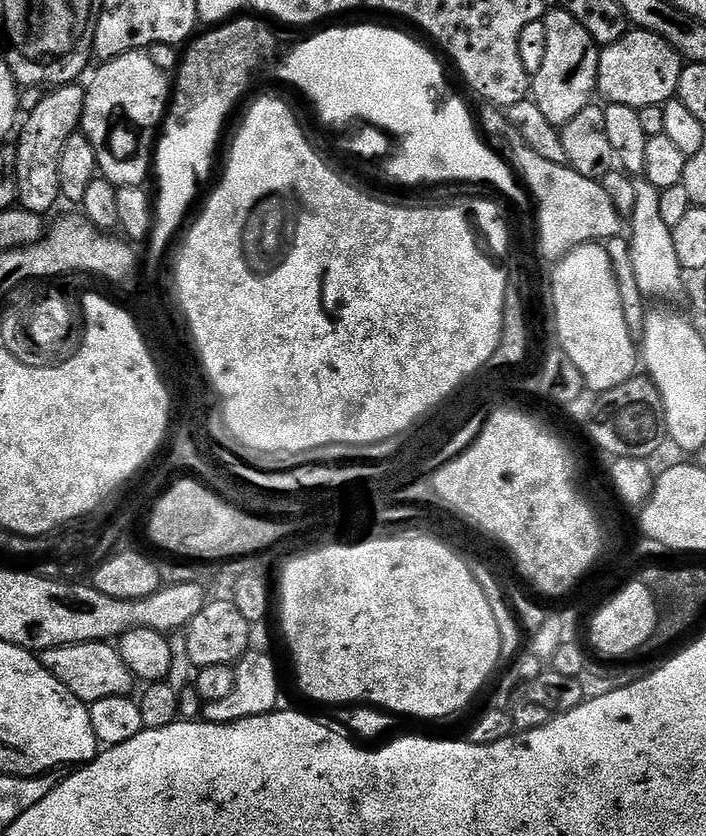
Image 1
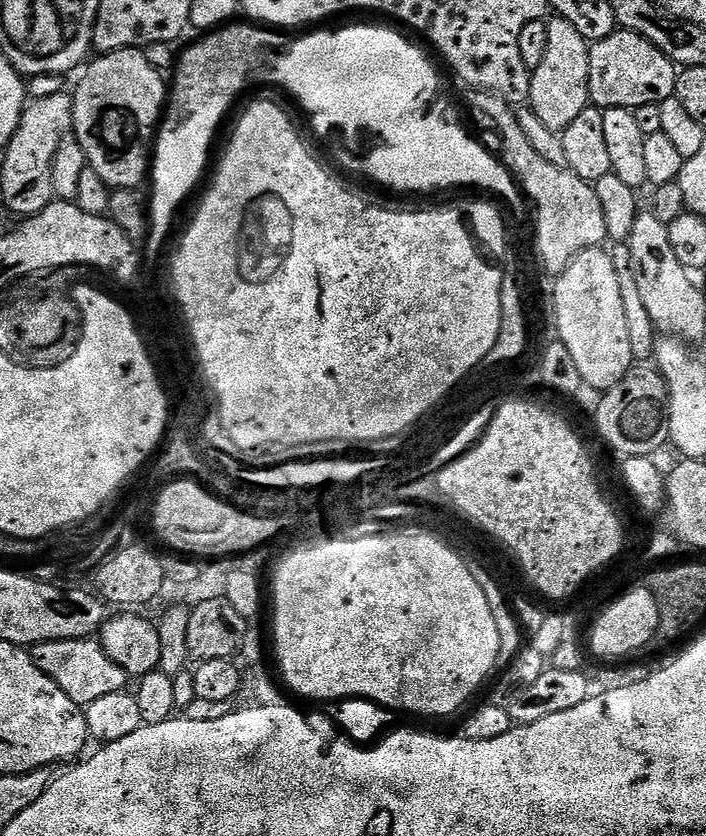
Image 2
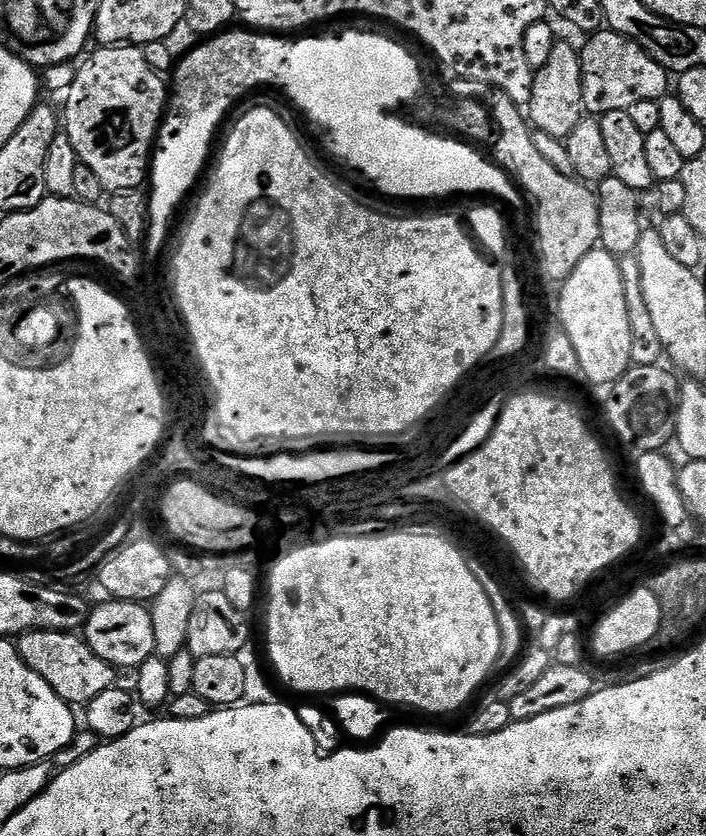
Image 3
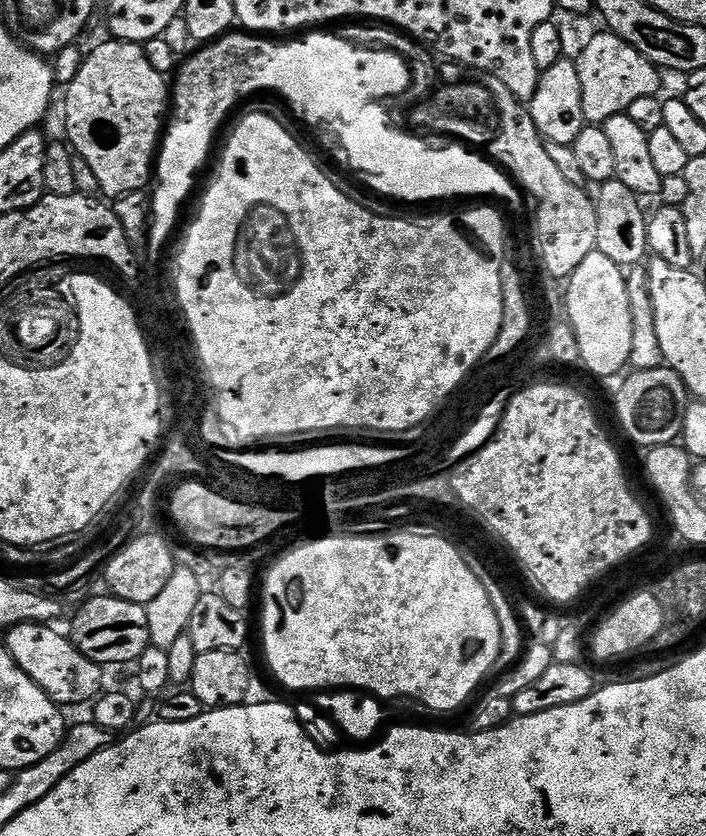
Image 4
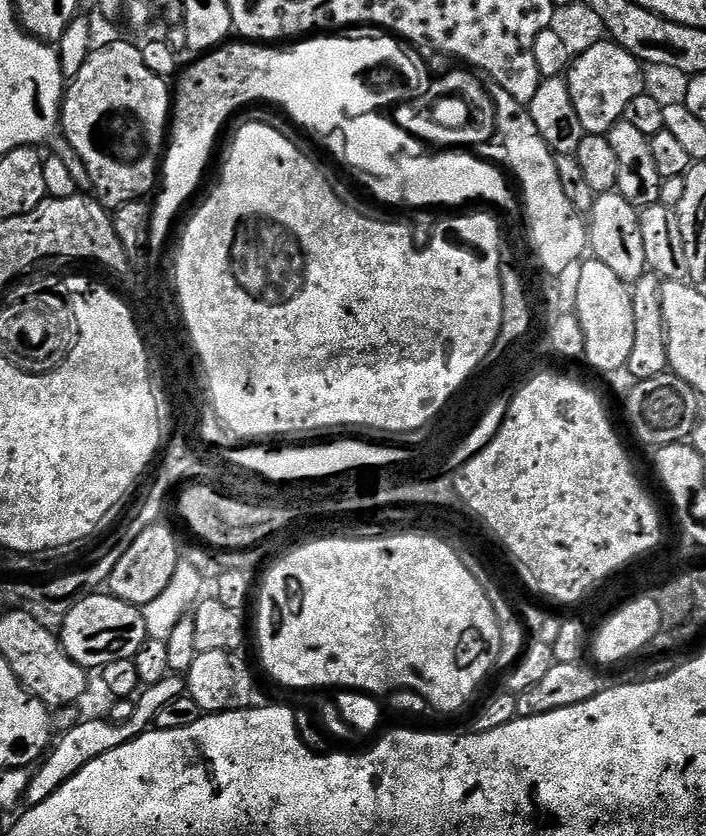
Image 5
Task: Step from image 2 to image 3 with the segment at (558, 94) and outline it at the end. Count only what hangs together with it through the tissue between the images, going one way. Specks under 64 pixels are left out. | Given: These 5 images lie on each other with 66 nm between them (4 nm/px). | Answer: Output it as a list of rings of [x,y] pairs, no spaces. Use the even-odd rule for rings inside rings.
[[[557,42],[546,66],[535,69],[532,78],[532,97],[526,106],[526,112],[535,131],[545,132],[559,140],[567,138],[574,126],[578,126],[578,122],[585,119],[582,62],[577,45]]]

